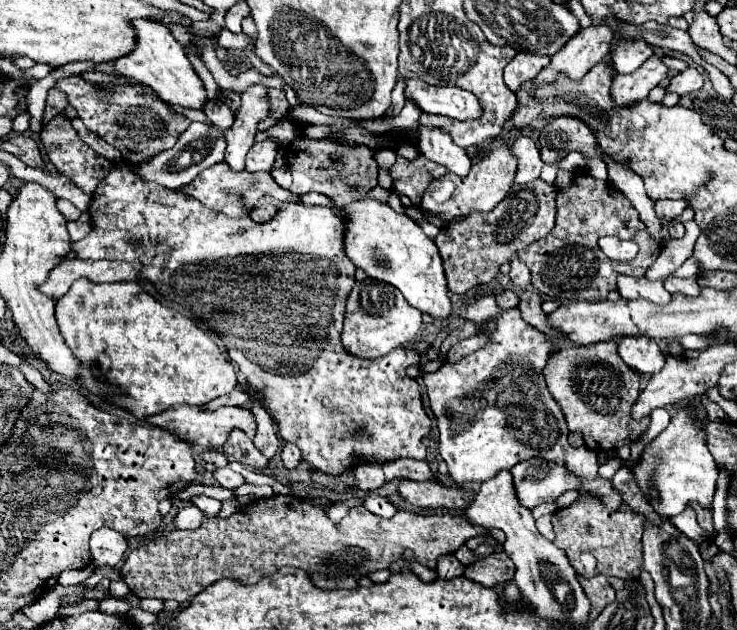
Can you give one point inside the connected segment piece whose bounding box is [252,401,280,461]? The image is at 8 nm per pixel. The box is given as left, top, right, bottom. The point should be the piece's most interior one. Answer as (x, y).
(267, 440)

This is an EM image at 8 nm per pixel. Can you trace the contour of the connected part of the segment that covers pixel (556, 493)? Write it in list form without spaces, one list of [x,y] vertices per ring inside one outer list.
[[[542,457],[526,459],[512,469],[514,487],[524,507],[532,509],[546,501],[556,501],[564,491],[582,487],[582,479],[564,465],[546,461]]]

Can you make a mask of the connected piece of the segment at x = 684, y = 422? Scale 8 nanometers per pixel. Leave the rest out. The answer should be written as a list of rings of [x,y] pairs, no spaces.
[[[680,407],[672,417],[670,425],[650,445],[646,445],[640,463],[632,471],[644,493],[656,485],[660,497],[648,501],[662,517],[674,517],[682,513],[692,501],[700,503],[702,509],[710,509],[718,479],[718,465],[708,451],[704,419],[696,417],[696,407]]]

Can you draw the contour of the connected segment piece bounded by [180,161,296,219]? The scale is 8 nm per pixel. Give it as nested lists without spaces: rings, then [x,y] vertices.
[[[222,161],[222,165],[214,165],[214,167],[208,167],[204,177],[202,177],[202,189],[190,189],[190,187],[180,187],[182,193],[198,199],[202,205],[206,205],[208,209],[214,209],[214,211],[220,211],[228,217],[234,217],[234,219],[242,219],[242,217],[248,217],[250,209],[256,205],[256,201],[264,195],[270,195],[276,203],[288,203],[288,201],[296,201],[296,197],[292,197],[290,191],[282,189],[276,185],[276,181],[272,179],[270,173],[248,173],[248,171],[242,171],[242,173],[234,173],[228,169],[228,165]]]

